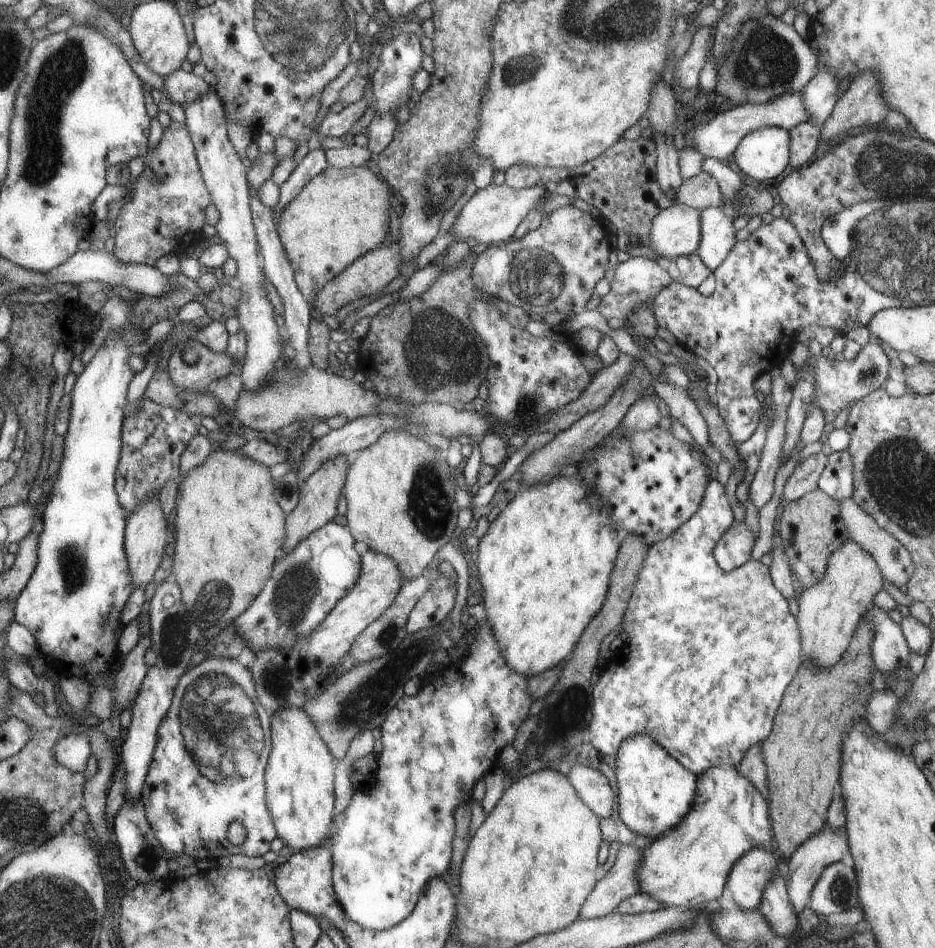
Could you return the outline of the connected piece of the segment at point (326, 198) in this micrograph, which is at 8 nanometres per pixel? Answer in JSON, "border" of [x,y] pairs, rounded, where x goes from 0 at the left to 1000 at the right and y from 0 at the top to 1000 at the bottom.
{"border":[[[351,174],[335,186],[297,225],[295,245],[313,287],[314,297],[329,320],[337,315],[349,299],[353,299],[381,273],[405,259],[403,255],[410,253],[414,243],[414,219],[414,194],[407,192],[401,184],[397,184],[391,175],[360,178]]]}

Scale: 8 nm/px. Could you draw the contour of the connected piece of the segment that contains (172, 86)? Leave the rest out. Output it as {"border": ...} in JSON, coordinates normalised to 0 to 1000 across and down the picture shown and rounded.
{"border":[[[190,73],[175,82],[174,99],[181,108],[184,105],[185,109],[198,112],[222,99],[225,93],[215,81]]]}

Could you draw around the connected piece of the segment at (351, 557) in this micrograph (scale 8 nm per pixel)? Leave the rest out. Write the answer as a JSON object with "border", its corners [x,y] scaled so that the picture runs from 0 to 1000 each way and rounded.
{"border":[[[353,550],[322,570],[312,582],[296,588],[280,624],[264,645],[247,656],[270,688],[273,689],[281,684],[311,684],[320,673],[330,670],[340,661],[358,637],[375,623],[375,619],[379,619],[383,612],[386,588],[378,579],[379,572],[378,563],[370,555]]]}

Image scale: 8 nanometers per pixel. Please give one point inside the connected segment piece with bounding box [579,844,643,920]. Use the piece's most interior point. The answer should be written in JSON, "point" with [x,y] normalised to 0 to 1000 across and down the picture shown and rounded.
{"point":[662,930]}

